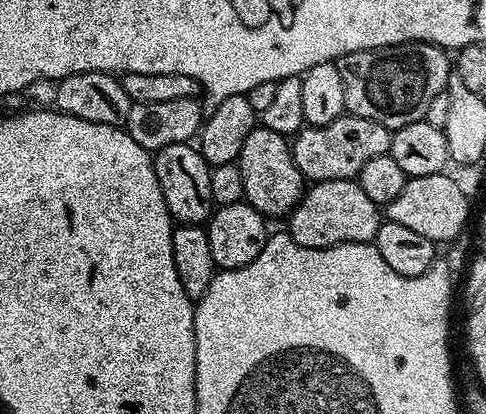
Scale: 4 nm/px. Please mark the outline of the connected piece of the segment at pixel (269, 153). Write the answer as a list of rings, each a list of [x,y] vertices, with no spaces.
[[[258,124],[252,132],[248,132],[244,148],[240,148],[237,164],[240,176],[244,176],[244,200],[270,220],[281,214],[282,217],[289,215],[304,193],[304,179],[300,168],[296,168],[290,147],[287,135],[272,132],[267,126]]]

